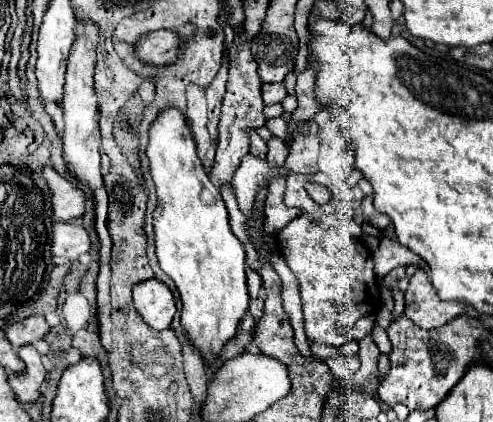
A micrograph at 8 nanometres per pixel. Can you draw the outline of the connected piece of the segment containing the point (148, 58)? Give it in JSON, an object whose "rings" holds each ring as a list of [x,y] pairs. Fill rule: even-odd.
{"rings":[[[156,30],[148,34],[142,42],[136,46],[138,58],[142,58],[146,64],[174,64],[180,50],[180,38],[174,30]]]}

